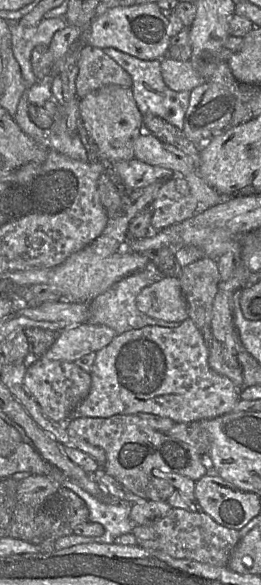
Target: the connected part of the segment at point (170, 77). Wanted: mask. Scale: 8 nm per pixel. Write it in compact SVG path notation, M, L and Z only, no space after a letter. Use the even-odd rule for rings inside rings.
M161 59L161 74L165 84L173 91L189 91L206 80L194 69L190 60Z

